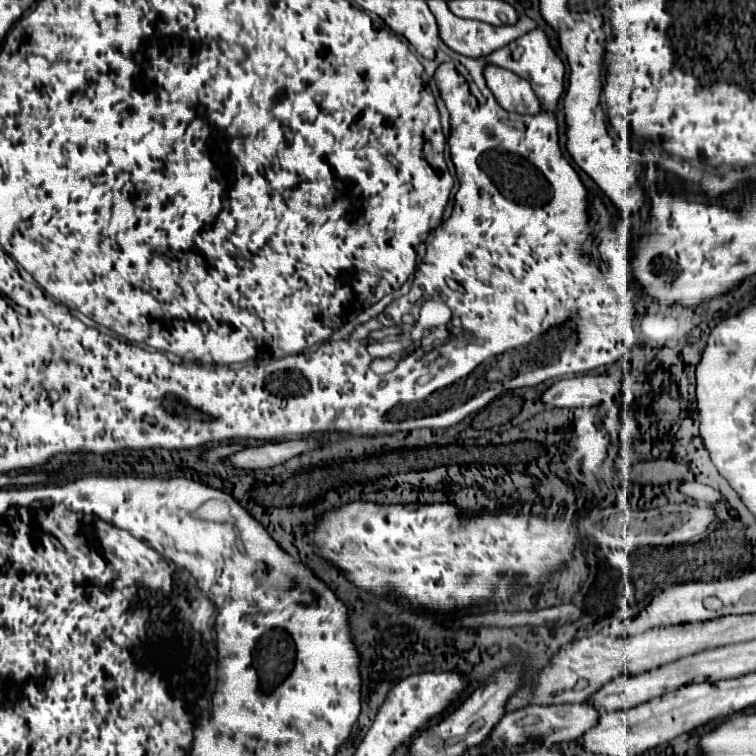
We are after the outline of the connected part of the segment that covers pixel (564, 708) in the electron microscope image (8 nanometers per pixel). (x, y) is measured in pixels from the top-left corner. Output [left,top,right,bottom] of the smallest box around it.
[488,703,602,751]

